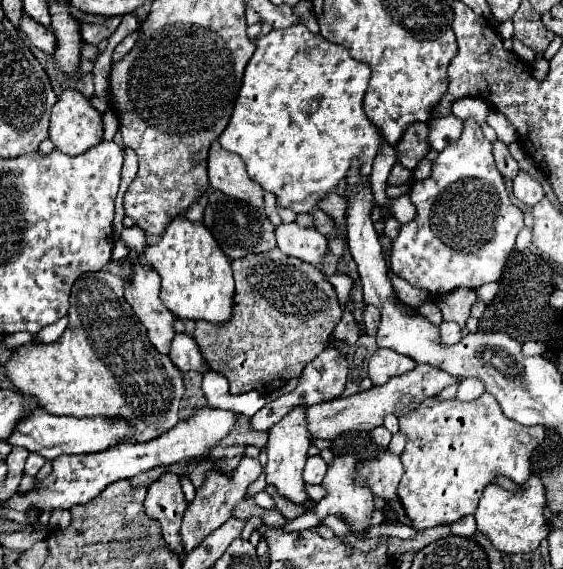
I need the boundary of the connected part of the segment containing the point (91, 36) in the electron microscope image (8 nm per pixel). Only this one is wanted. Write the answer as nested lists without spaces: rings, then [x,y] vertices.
[[[115,16],[104,24],[83,23],[81,25],[81,35],[84,42],[87,44],[99,44],[103,40],[107,40],[115,28],[120,24],[122,17]]]

